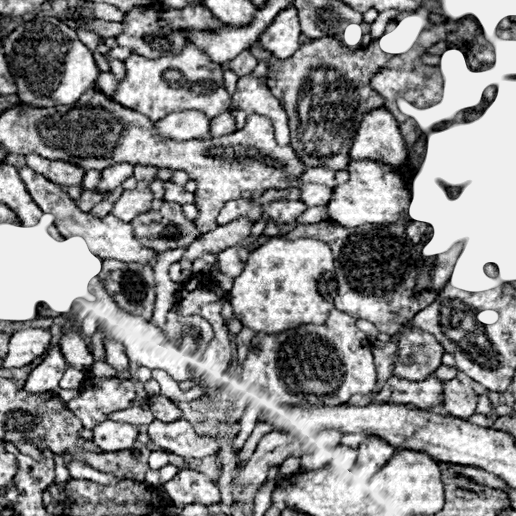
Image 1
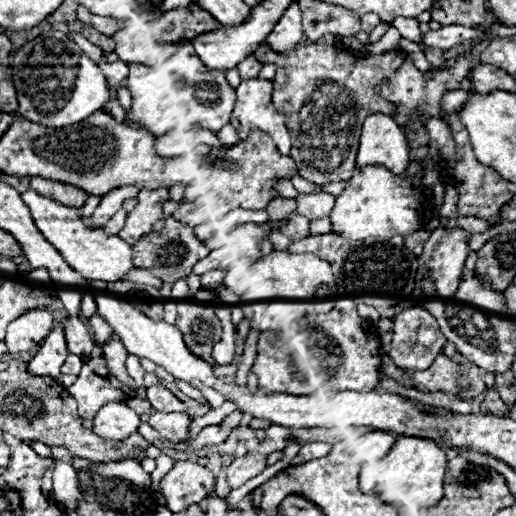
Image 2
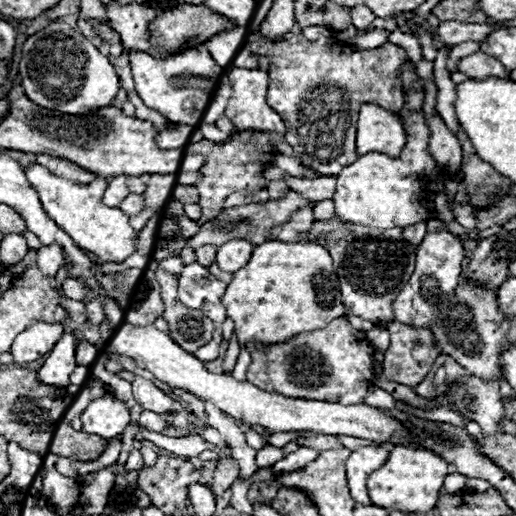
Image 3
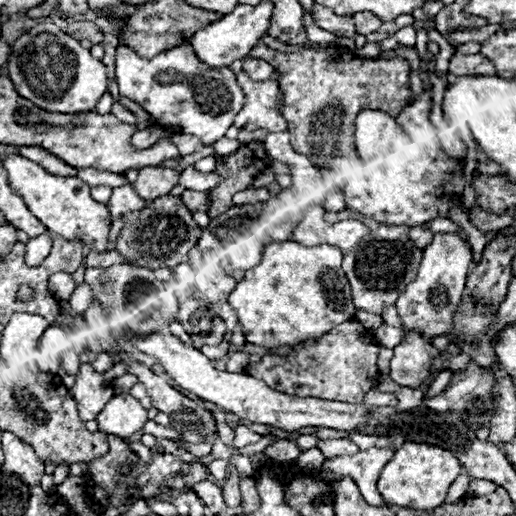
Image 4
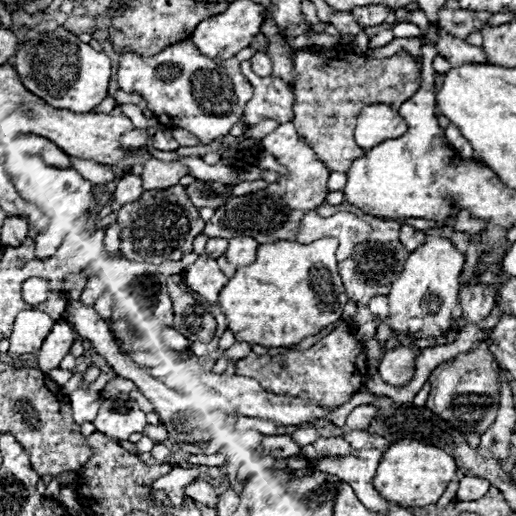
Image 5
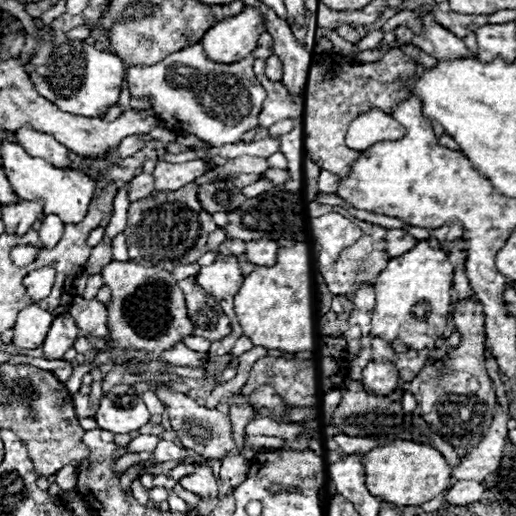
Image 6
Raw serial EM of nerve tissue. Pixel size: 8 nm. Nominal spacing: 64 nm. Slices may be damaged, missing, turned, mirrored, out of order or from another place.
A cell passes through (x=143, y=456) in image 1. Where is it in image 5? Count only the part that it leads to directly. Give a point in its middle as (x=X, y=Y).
(x=22, y=402)

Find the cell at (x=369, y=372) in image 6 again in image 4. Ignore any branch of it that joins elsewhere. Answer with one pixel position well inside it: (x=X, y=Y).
(x=413, y=361)

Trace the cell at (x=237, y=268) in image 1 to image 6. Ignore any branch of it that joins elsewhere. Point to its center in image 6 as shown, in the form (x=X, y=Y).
(x=262, y=252)

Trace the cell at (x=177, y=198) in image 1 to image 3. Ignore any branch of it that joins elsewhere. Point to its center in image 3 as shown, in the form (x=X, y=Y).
(x=186, y=194)

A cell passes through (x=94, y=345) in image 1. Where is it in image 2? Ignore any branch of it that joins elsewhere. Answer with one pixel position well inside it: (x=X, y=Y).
(x=103, y=331)

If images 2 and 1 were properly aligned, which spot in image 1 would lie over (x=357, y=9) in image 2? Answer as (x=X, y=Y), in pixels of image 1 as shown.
(x=355, y=4)

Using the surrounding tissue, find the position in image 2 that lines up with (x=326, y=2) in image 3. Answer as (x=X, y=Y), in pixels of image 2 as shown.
(x=334, y=8)

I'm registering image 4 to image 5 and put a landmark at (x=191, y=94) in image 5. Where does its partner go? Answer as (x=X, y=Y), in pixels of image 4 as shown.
(x=188, y=99)

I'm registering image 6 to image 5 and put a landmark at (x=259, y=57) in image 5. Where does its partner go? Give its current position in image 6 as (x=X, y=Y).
(x=270, y=60)

